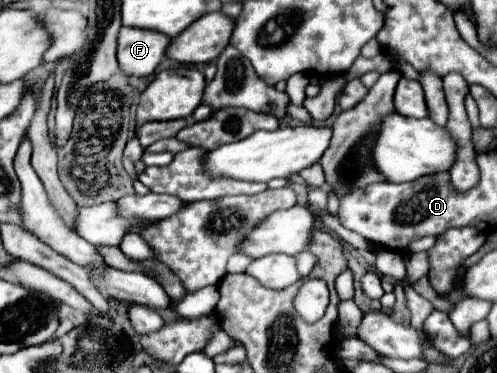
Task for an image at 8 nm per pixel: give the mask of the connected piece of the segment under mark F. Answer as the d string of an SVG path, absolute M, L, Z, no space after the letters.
M124 27L118 37L118 63L126 75L152 75L166 55L170 37L150 29Z

